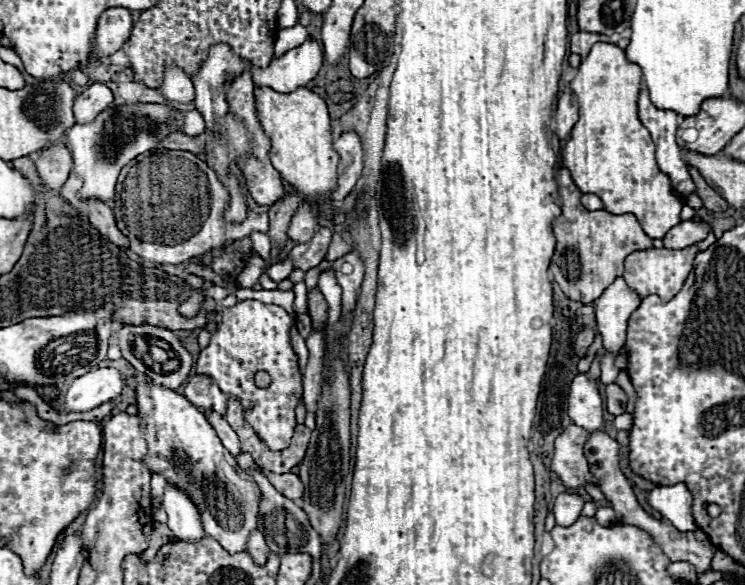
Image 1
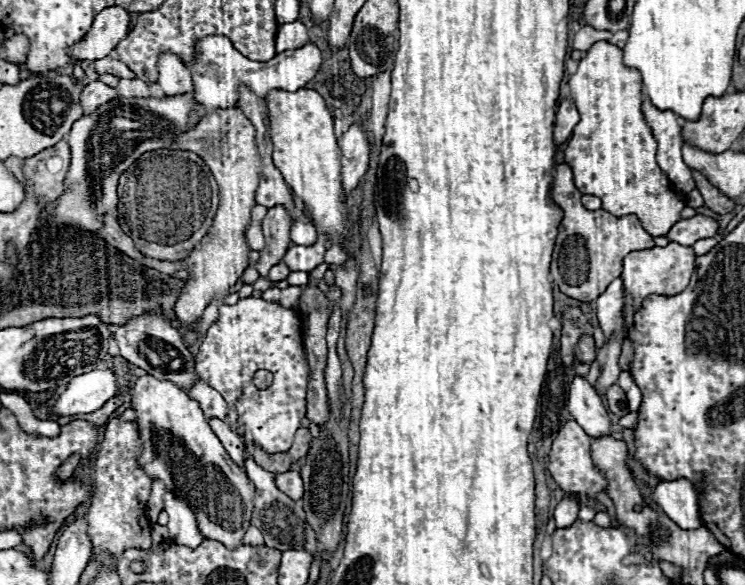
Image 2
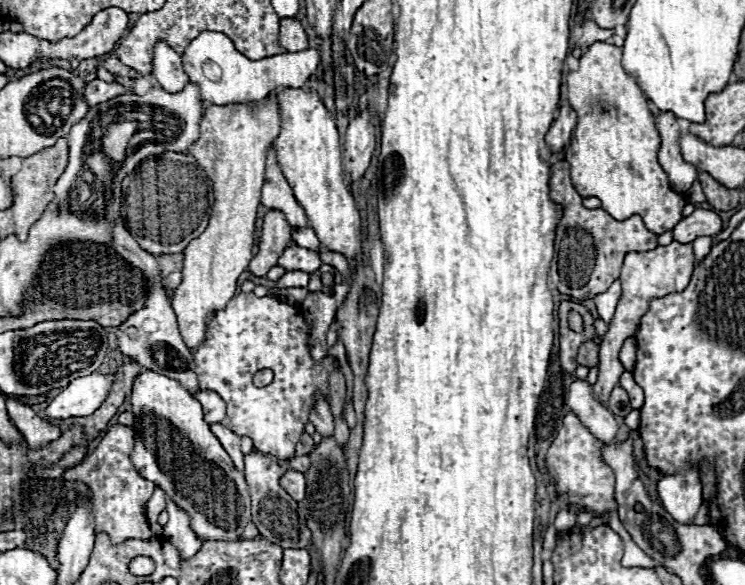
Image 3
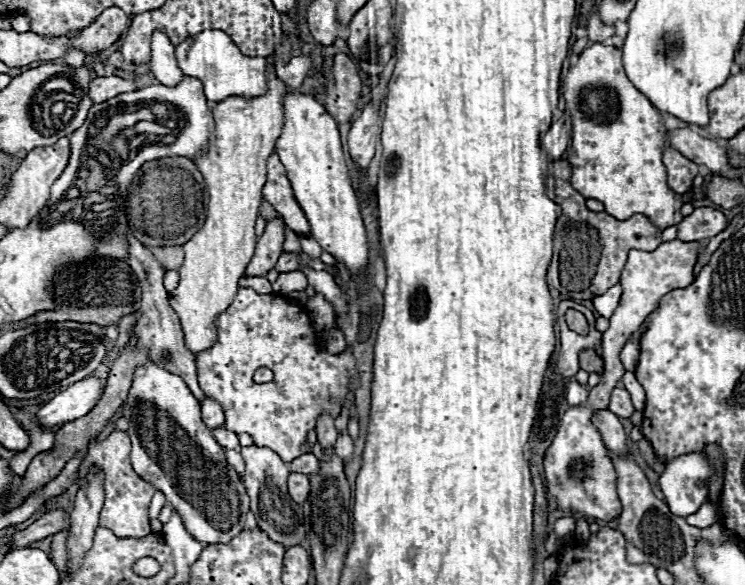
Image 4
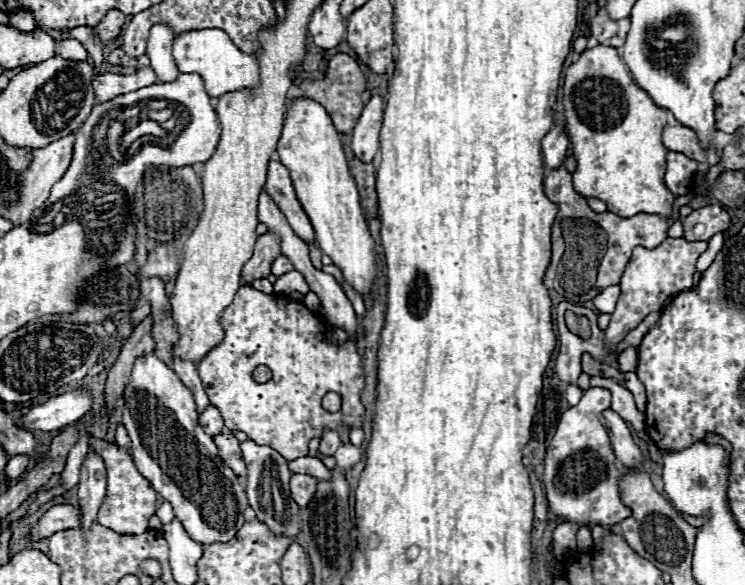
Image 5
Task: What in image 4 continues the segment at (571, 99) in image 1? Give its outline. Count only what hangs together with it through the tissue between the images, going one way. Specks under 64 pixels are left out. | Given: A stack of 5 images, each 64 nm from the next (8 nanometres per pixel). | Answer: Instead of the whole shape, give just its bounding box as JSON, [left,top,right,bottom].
[542,112,570,162]

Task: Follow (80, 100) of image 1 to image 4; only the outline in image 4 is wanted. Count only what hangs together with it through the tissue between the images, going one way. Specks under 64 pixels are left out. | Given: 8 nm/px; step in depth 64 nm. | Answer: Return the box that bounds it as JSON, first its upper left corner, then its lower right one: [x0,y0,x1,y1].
[90,76,140,104]

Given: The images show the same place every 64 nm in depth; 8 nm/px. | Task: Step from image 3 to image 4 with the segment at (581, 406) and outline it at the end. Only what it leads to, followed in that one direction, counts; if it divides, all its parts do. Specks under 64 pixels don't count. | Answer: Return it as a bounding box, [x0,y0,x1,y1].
[566,382,632,456]

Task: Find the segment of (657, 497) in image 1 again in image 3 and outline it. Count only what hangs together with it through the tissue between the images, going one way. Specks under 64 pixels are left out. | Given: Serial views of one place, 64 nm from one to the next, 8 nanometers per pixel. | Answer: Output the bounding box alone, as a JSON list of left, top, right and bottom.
[658,466,702,524]

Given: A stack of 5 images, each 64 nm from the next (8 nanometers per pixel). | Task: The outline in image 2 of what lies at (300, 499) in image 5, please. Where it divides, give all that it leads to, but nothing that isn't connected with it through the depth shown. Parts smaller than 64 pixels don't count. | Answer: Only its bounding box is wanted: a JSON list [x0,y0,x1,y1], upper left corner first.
[276,470,304,500]

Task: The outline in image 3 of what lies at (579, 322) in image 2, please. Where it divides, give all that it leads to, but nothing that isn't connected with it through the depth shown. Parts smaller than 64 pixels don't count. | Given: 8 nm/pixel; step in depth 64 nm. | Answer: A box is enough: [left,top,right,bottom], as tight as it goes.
[558,302,596,374]

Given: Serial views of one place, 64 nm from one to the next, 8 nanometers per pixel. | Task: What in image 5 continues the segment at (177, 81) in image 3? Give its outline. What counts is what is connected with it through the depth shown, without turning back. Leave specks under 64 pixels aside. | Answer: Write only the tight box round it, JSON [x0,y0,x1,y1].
[148,22,180,82]

